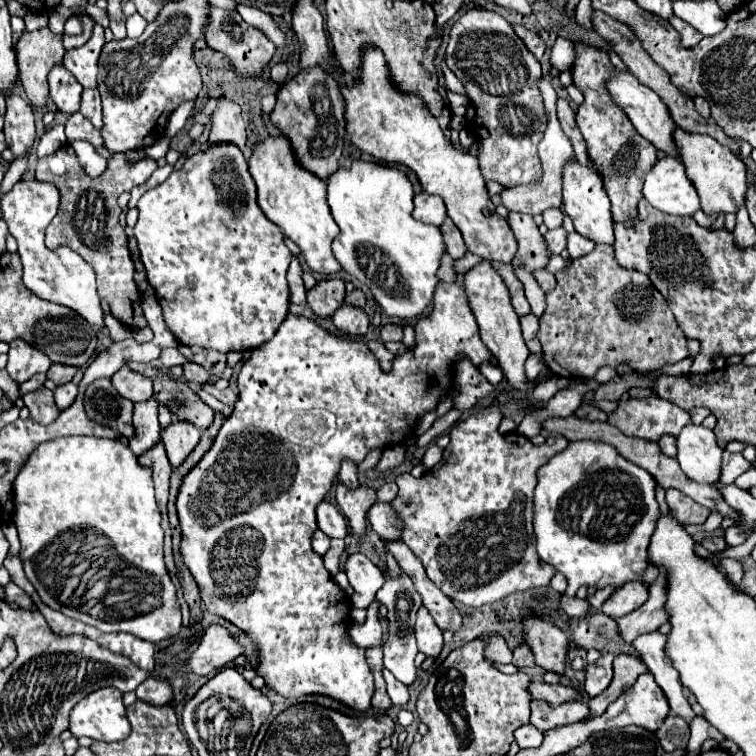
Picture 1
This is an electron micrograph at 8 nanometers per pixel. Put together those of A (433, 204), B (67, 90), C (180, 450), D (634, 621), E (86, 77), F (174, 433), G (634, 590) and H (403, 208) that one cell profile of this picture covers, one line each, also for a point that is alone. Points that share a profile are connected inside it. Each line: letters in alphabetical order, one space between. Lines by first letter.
A
B
C F
D
E
G
H

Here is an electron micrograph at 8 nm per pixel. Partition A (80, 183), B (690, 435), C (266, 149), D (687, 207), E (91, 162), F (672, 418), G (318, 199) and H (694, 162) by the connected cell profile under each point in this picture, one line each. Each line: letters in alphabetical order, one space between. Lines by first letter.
A
B
C G
D
E
F
H

